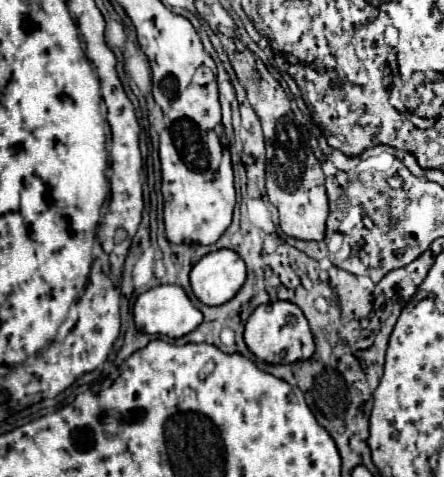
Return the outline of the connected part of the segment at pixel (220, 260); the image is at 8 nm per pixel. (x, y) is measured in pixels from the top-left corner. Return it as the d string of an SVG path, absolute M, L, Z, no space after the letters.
M220 248L202 256L192 272L190 284L192 292L206 306L220 306L228 302L246 280L244 260L228 248Z

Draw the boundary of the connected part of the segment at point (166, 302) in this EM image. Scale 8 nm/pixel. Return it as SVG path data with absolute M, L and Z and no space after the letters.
M160 284L136 298L134 304L134 322L140 332L146 334L164 334L170 338L182 338L202 322L202 312L194 308L186 292L178 284Z

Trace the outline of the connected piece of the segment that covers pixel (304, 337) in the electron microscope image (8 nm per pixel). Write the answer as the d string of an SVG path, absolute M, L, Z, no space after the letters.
M286 300L258 306L246 322L244 342L252 354L256 354L260 360L266 360L270 364L296 362L302 358L310 358L310 354L314 354L314 338L304 312L296 304Z

